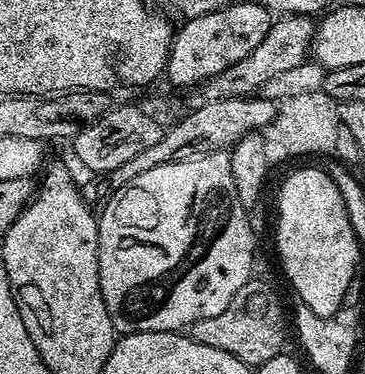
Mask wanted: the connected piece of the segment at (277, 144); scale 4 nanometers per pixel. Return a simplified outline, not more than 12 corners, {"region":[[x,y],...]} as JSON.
{"region":[[325,92],[283,103],[263,129],[271,164],[333,153],[341,120]]}

